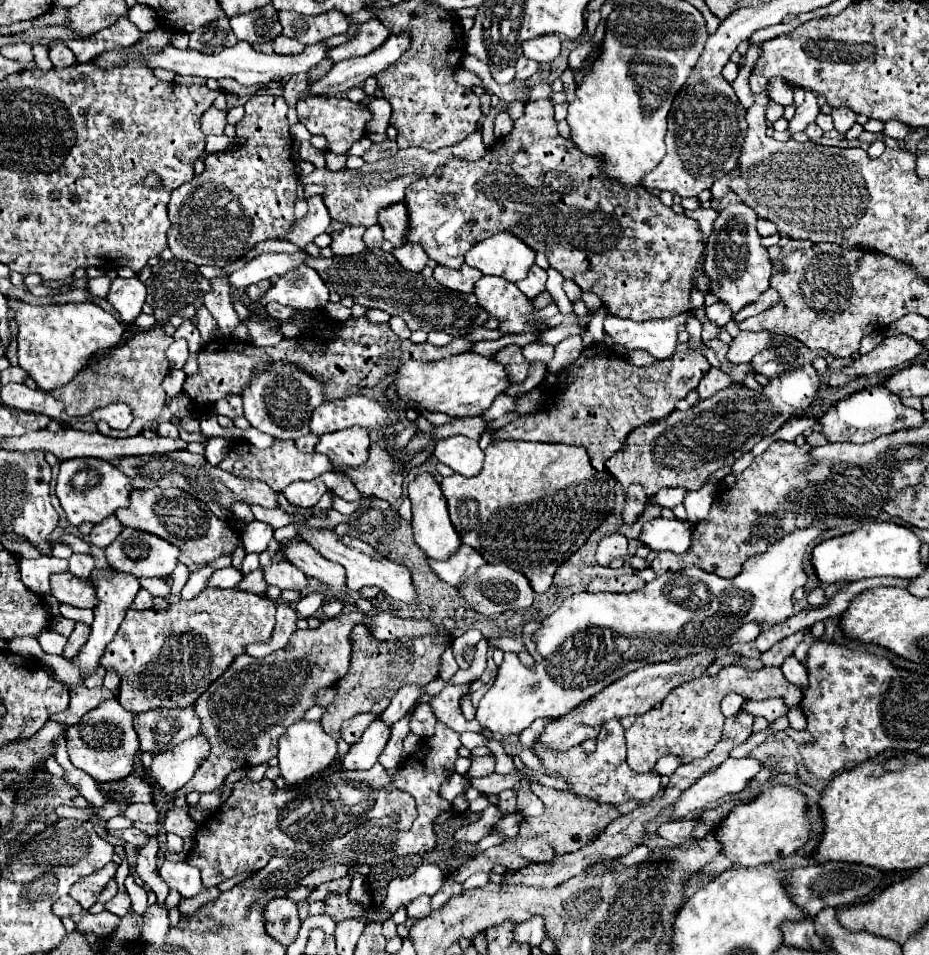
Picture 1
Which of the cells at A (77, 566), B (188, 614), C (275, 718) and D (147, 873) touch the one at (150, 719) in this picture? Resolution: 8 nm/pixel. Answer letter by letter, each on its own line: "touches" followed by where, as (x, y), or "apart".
A: apart
B: touches (164, 707)
C: touches (199, 717)
D: apart

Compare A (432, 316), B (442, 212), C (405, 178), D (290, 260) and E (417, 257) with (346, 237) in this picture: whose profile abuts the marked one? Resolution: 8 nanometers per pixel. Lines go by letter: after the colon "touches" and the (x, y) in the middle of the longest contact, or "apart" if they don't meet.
A: touches (350, 255)
B: apart
C: touches (356, 225)
D: apart
E: apart

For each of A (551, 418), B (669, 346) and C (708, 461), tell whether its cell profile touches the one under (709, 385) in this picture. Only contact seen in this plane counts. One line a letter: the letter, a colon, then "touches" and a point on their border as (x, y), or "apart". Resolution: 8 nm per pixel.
A: touches (702, 376)
B: apart
C: touches (716, 392)

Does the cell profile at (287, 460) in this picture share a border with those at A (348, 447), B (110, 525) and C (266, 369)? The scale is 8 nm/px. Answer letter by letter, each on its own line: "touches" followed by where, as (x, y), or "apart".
A: touches (327, 458)
B: apart
C: touches (284, 439)

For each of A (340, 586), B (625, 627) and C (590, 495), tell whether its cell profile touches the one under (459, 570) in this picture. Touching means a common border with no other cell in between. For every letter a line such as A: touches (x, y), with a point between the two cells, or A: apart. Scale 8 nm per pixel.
A: apart
B: apart
C: touches (477, 550)

